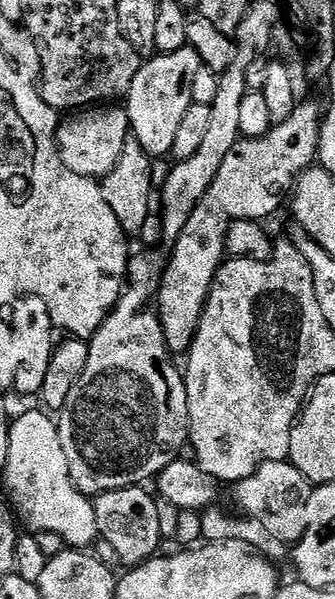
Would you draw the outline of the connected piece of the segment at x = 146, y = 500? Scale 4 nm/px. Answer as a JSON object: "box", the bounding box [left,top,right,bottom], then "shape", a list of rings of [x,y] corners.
{"box":[94,486,161,568],"shape":[[[141,486],[100,494],[94,501],[100,541],[106,542],[129,568],[140,566],[158,553],[161,546],[161,512],[154,498]]]}

